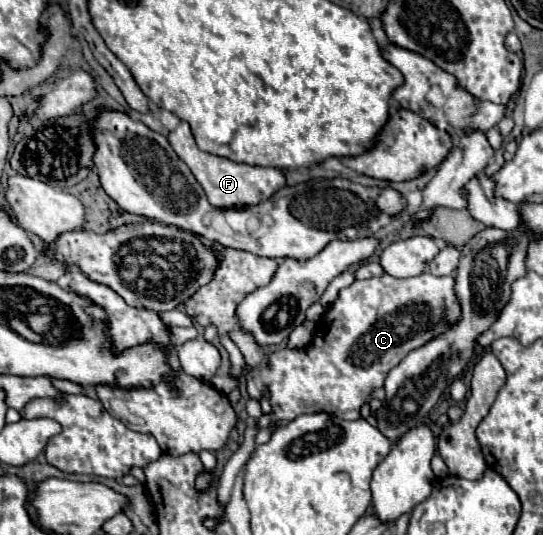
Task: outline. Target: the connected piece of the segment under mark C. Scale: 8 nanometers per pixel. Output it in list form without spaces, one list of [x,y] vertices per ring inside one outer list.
[[[429,272],[411,278],[393,278],[383,274],[379,278],[353,282],[349,288],[343,288],[335,300],[335,304],[323,314],[321,322],[315,328],[313,340],[299,350],[277,350],[269,354],[269,364],[261,370],[249,372],[247,376],[247,392],[255,398],[255,380],[263,386],[269,386],[271,396],[271,412],[263,414],[257,420],[257,428],[267,428],[271,424],[285,426],[301,414],[327,412],[345,420],[359,418],[361,404],[371,396],[375,388],[381,388],[389,370],[395,368],[411,350],[423,346],[423,342],[431,340],[435,334],[441,334],[461,318],[461,306],[455,302],[453,292],[453,276],[437,278]]]

